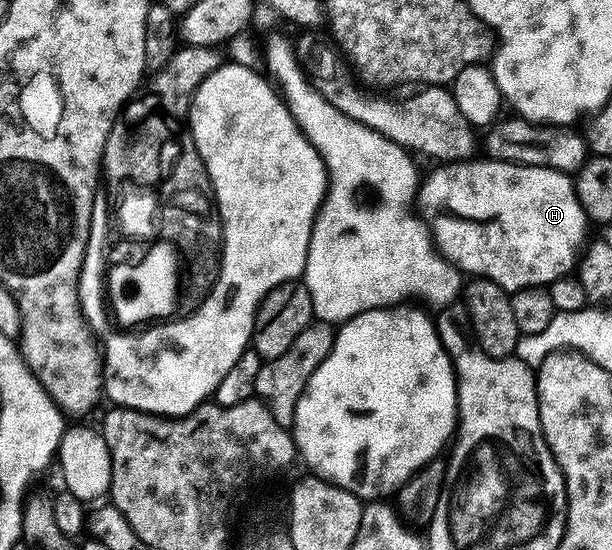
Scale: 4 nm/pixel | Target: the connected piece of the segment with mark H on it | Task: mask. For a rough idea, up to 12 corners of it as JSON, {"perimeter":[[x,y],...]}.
{"perimeter":[[441,163],[414,204],[436,252],[509,294],[577,263],[573,177]]}

